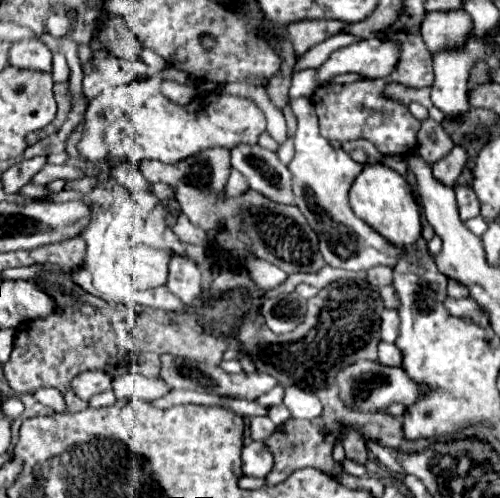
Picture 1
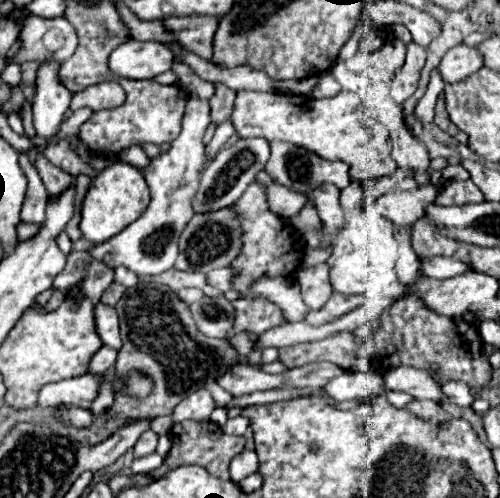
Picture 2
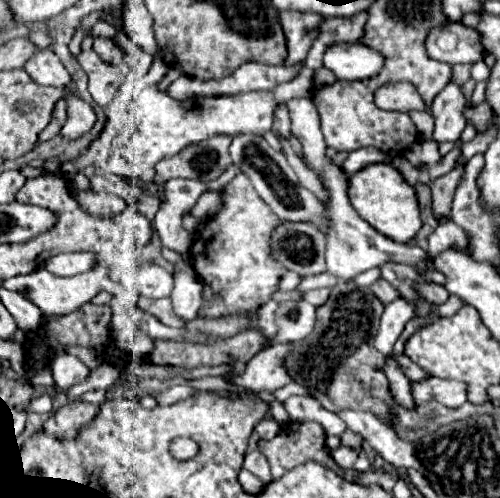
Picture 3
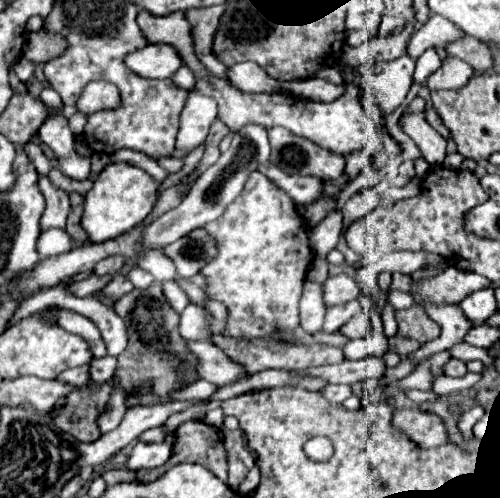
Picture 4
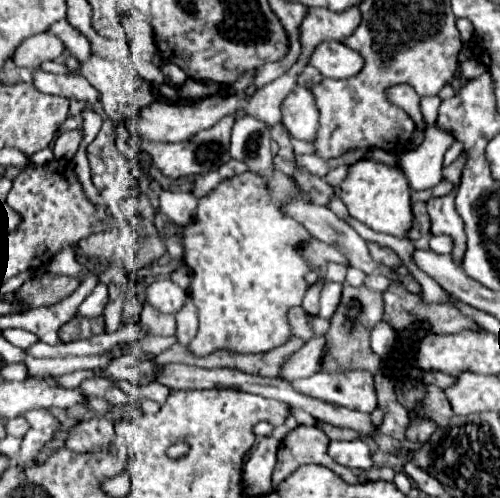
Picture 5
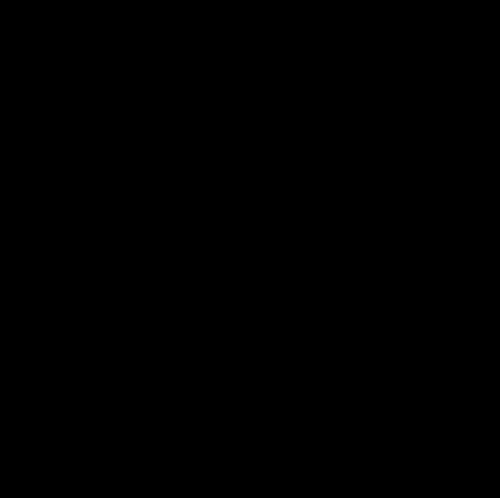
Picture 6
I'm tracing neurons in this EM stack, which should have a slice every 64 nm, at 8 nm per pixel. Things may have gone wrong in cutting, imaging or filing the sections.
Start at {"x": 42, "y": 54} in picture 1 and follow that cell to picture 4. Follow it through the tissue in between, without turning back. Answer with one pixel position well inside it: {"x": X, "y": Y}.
{"x": 453, "y": 74}

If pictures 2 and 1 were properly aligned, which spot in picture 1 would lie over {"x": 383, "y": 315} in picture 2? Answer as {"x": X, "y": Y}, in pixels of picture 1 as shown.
{"x": 116, "y": 315}

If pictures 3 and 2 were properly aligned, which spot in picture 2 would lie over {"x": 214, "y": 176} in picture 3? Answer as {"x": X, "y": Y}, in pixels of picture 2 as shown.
{"x": 285, "y": 176}

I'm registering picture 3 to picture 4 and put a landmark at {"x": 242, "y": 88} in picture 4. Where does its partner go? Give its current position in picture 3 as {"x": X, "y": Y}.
{"x": 257, "y": 88}

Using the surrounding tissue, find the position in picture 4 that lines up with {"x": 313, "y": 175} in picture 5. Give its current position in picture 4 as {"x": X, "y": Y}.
{"x": 186, "y": 175}

